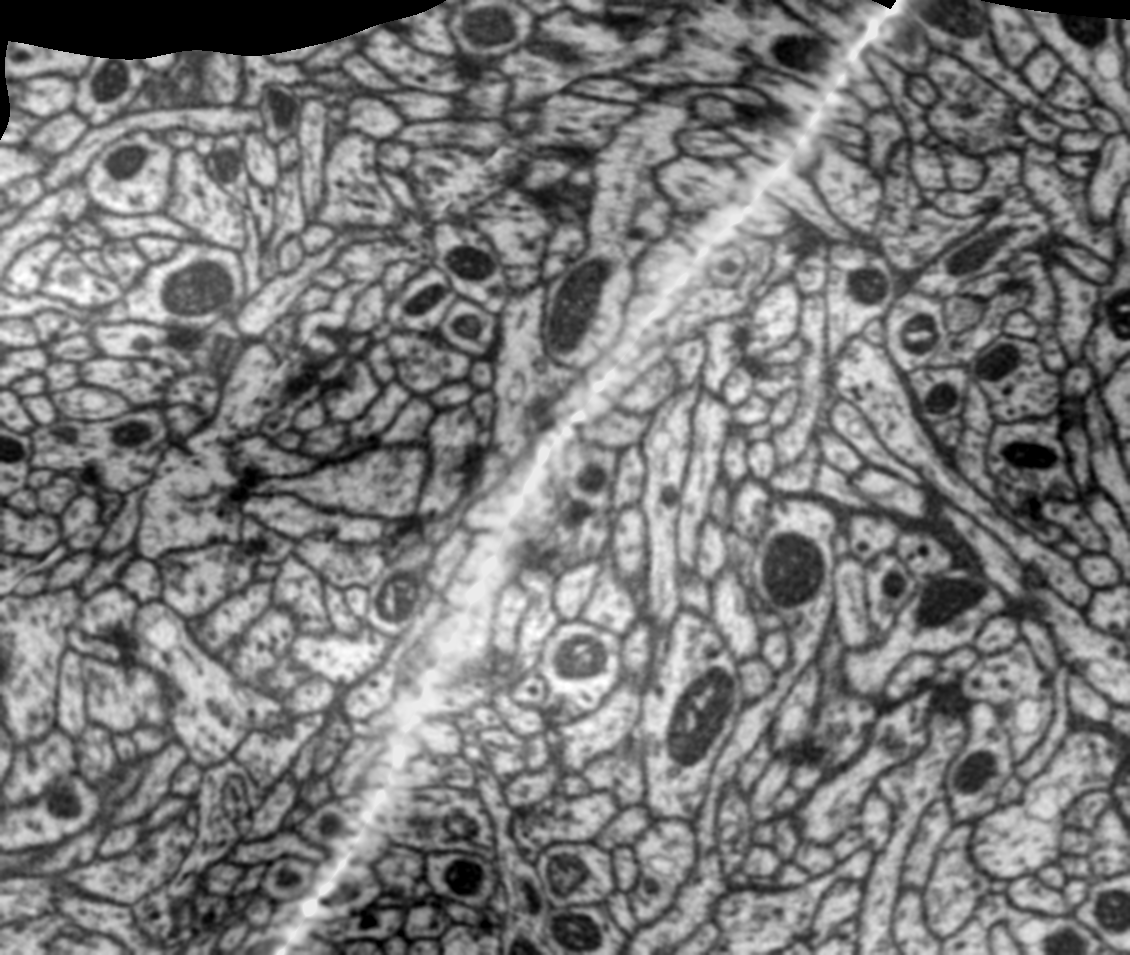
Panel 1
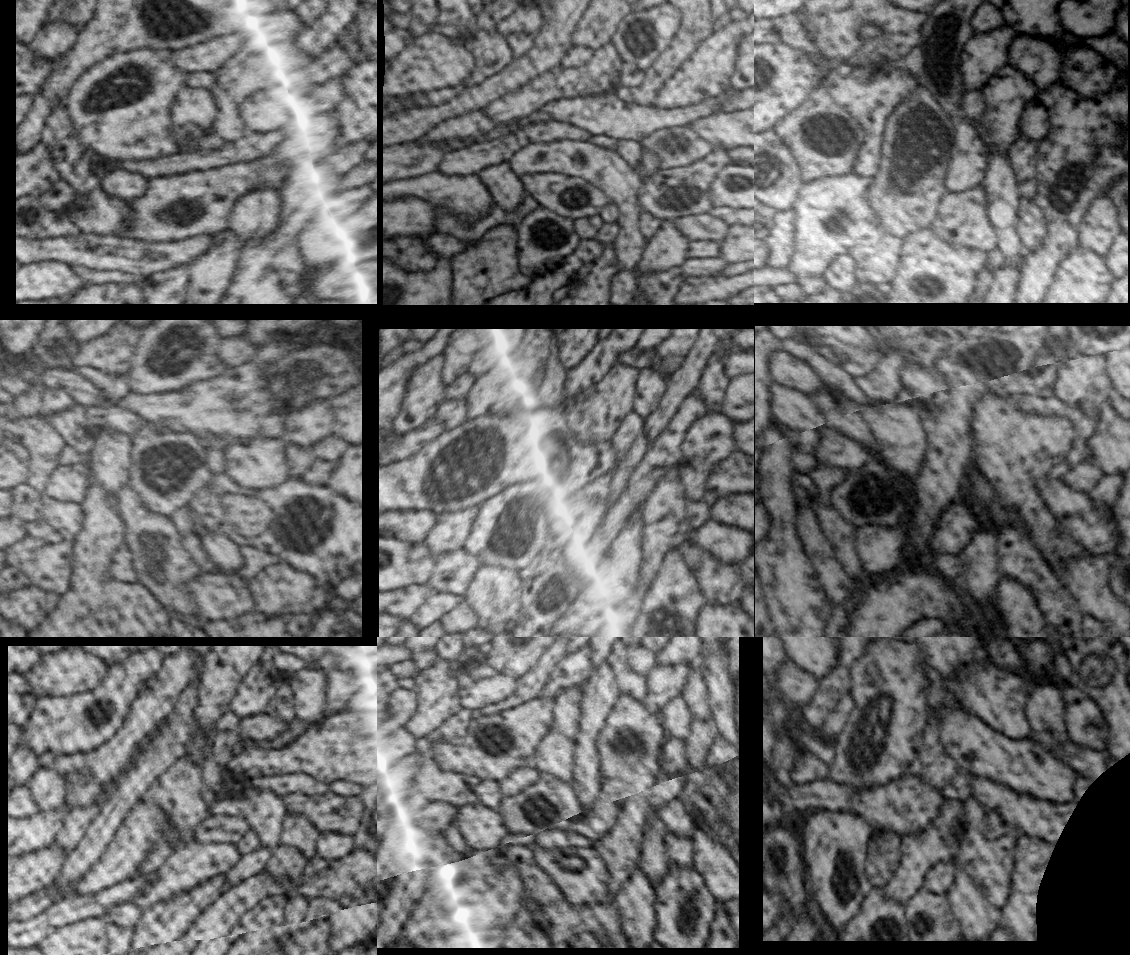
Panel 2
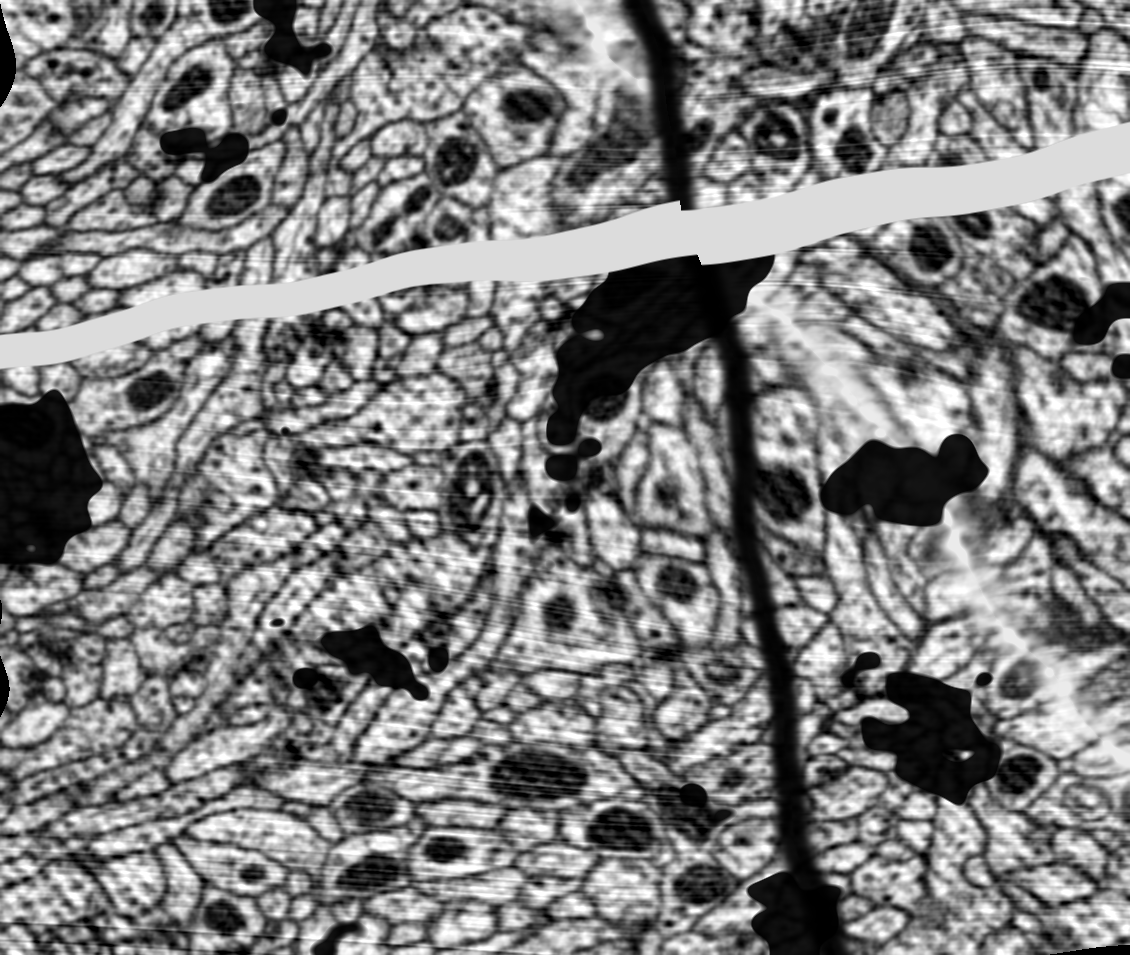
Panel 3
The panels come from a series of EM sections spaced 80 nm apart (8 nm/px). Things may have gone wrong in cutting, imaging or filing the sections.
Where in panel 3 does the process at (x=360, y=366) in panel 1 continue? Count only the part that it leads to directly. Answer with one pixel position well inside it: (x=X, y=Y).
(x=355, y=348)

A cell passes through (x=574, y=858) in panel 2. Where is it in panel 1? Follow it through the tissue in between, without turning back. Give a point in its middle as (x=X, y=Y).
(x=580, y=665)

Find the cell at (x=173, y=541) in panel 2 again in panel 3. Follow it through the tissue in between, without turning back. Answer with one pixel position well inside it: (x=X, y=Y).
(x=1009, y=849)

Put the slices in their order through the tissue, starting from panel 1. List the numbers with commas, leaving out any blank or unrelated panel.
1, 3, 2

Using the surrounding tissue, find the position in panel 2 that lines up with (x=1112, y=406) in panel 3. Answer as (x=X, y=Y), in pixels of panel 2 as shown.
(x=1052, y=442)

